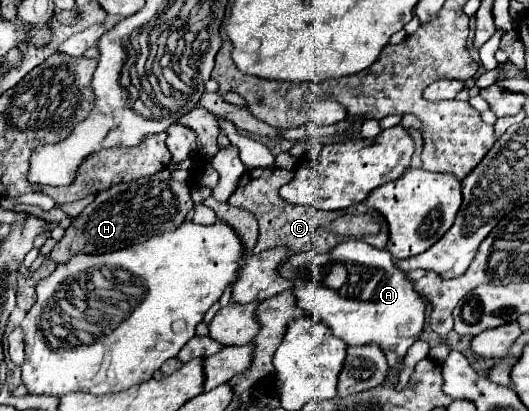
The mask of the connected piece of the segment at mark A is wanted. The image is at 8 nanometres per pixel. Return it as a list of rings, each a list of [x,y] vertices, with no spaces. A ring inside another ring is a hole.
[[[362,240],[340,242],[326,254],[316,250],[290,254],[278,266],[278,274],[292,282],[296,306],[318,316],[332,330],[332,334],[344,340],[348,346],[368,342],[378,344],[388,358],[388,374],[396,372],[396,362],[400,362],[406,356],[408,348],[418,340],[424,328],[424,310],[426,310],[424,298],[420,298],[420,294],[412,288],[412,282],[406,280],[406,274],[402,274],[394,266],[392,254],[388,250],[372,248]]]

